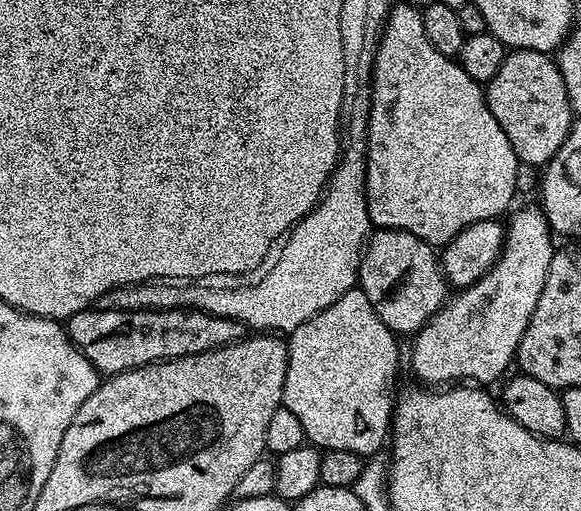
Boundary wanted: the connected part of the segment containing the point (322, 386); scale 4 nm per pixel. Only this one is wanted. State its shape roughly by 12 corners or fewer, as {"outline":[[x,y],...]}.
{"outline":[[359,287],[287,338],[282,405],[324,451],[385,448],[397,334]]}

